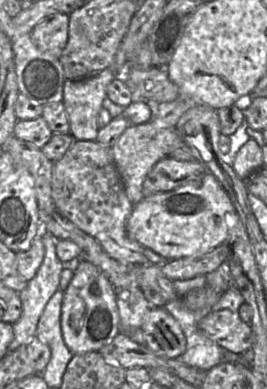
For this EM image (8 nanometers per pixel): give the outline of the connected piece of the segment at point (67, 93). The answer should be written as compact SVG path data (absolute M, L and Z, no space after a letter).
M113 68L81 80L66 80L63 103L70 122L70 134L80 141L96 141L98 115L107 97L108 85L115 79Z

